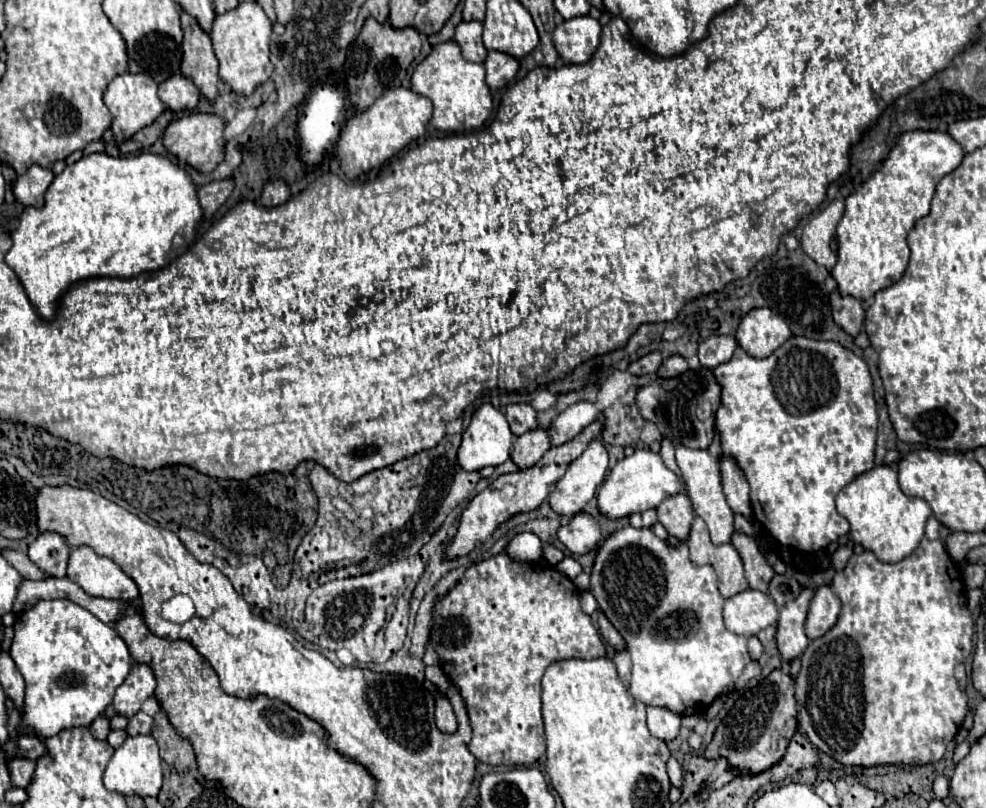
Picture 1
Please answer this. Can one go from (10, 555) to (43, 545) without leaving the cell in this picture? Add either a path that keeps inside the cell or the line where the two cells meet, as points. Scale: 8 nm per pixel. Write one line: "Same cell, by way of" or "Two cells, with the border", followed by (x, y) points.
Two cells, with the border (26, 550), (28, 556), (30, 557), (30, 560), (32, 560), (32, 562), (35, 562), (42, 570), (44, 570), (44, 572), (47, 572), (51, 577)

